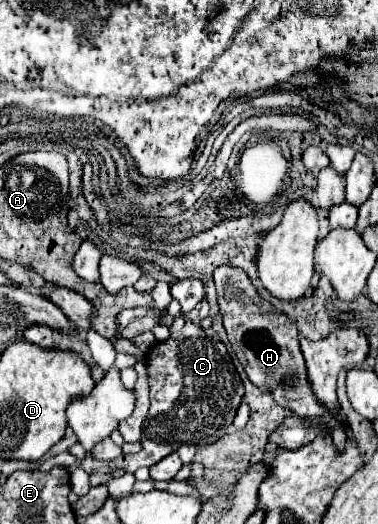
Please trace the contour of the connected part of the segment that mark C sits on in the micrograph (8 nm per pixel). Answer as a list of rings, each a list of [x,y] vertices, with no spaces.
[[[179,314],[173,320],[169,332],[171,332],[169,340],[155,344],[147,354],[151,408],[143,422],[141,452],[123,454],[117,460],[109,462],[95,460],[91,456],[79,462],[68,452],[63,452],[40,464],[38,469],[41,472],[48,472],[54,466],[63,465],[69,473],[72,473],[79,467],[89,474],[91,486],[99,486],[107,484],[113,478],[113,470],[117,468],[135,472],[143,466],[157,464],[159,460],[175,452],[181,444],[193,444],[193,446],[213,444],[227,432],[241,404],[245,388],[225,344],[207,336],[201,326],[193,324],[183,314]]]

